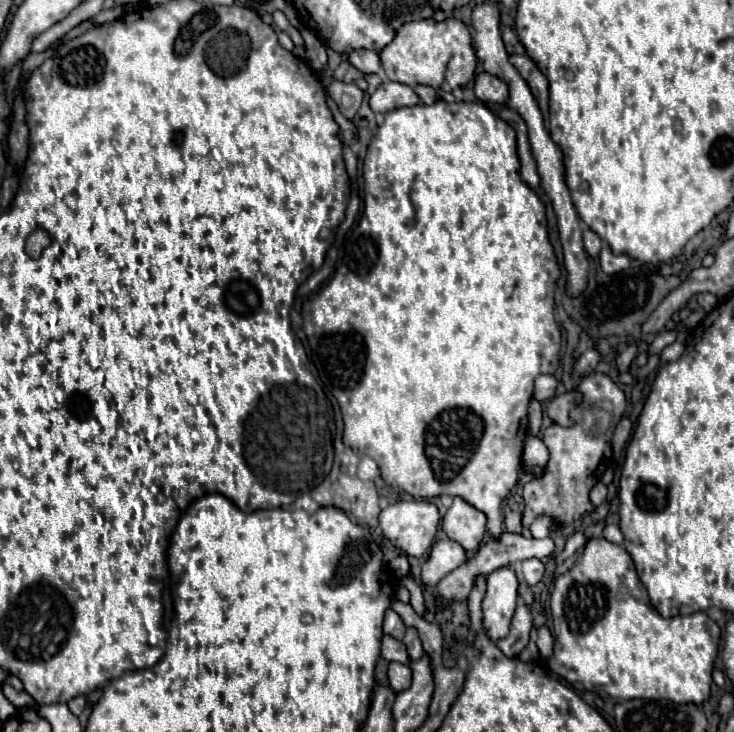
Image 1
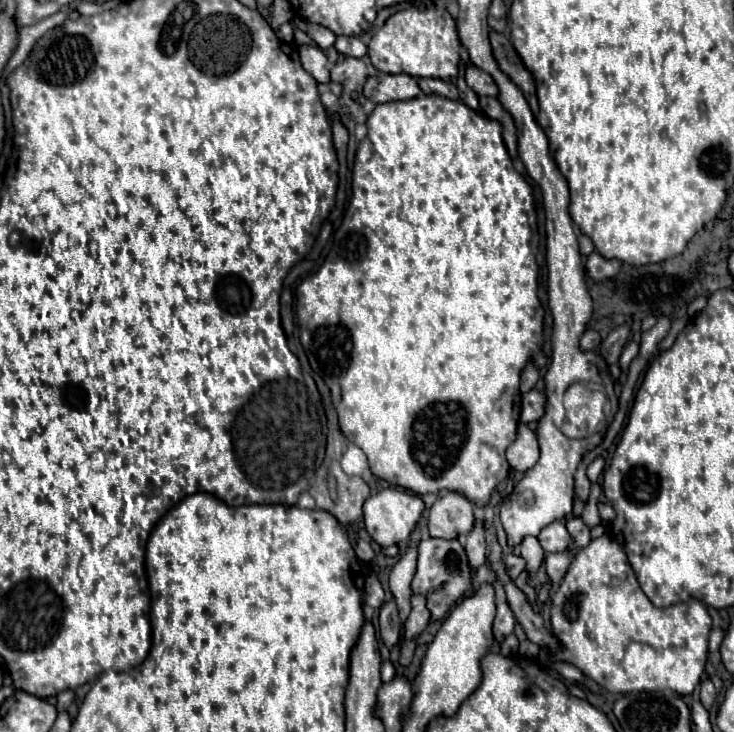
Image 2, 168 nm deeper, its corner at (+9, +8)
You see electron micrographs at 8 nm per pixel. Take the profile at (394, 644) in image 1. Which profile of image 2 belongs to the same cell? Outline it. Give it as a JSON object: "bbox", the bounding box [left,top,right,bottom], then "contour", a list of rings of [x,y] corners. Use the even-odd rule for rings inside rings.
{"bbox":[379,601,401,649],"contour":[[[393,601],[385,603],[381,607],[381,615],[379,615],[379,631],[381,631],[381,639],[383,643],[391,649],[397,645],[399,641],[399,633],[401,633],[401,621],[399,621],[398,609]]]}

